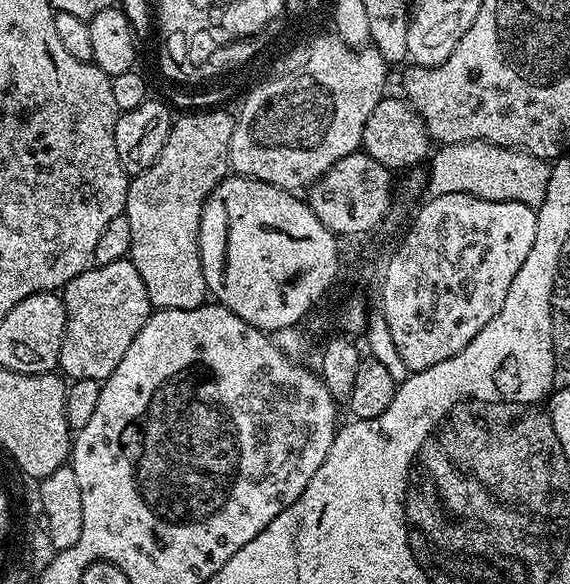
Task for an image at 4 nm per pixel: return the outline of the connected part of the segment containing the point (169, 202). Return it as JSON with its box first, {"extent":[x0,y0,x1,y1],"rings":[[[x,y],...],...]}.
{"extent":[125,109,236,309],"rings":[[[208,109],[191,111],[174,120],[171,135],[165,141],[161,153],[157,153],[157,161],[149,165],[140,175],[134,176],[127,184],[127,206],[125,214],[129,221],[129,237],[131,238],[131,264],[141,273],[141,281],[145,281],[145,293],[149,293],[149,301],[155,309],[193,309],[202,307],[208,302],[209,292],[205,273],[201,269],[201,253],[199,252],[199,226],[201,225],[201,209],[213,193],[213,189],[229,174],[229,145],[233,137],[236,116],[224,109]]]}

